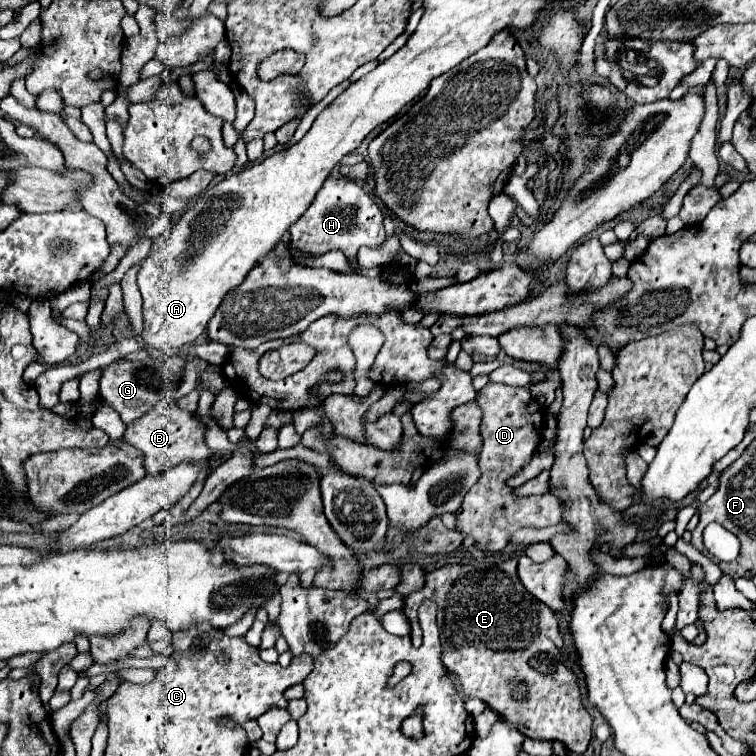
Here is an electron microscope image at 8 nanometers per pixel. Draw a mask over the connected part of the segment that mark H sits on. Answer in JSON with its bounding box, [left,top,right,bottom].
[289,178,383,258]

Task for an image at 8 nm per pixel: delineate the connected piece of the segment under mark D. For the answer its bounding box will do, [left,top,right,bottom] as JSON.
[457,382,561,552]

